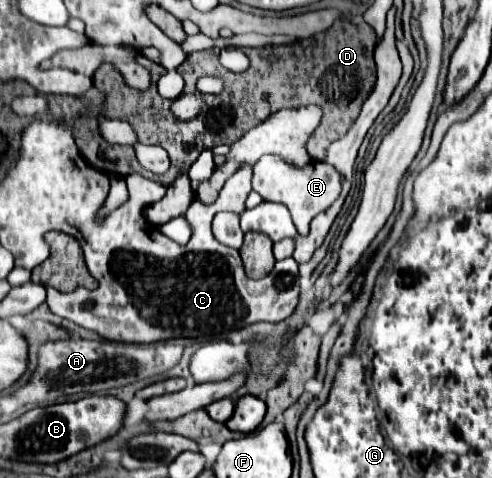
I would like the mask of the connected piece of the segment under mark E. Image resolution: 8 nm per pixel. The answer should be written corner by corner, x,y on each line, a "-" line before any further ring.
265,156
253,166
253,190
261,194
263,200
285,204
299,234
307,234
313,216
317,216
321,210
329,208
337,200
341,192
341,182
337,170
333,170
333,166
329,164
311,162
305,168
295,168
277,156

